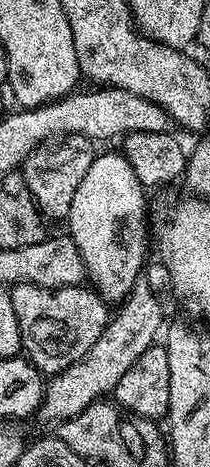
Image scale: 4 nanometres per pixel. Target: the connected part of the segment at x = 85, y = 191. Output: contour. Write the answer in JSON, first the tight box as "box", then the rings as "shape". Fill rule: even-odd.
{"box":[65,152,149,303],"shape":[[[100,152],[93,159],[89,171],[85,171],[85,179],[81,179],[81,187],[77,187],[77,192],[73,194],[73,203],[65,219],[66,232],[85,263],[90,284],[108,303],[126,301],[131,288],[141,281],[139,272],[143,269],[143,256],[147,253],[147,247],[149,251],[149,204],[143,193],[146,193],[145,187],[137,179],[137,171],[133,171],[129,159],[122,152]]]}

